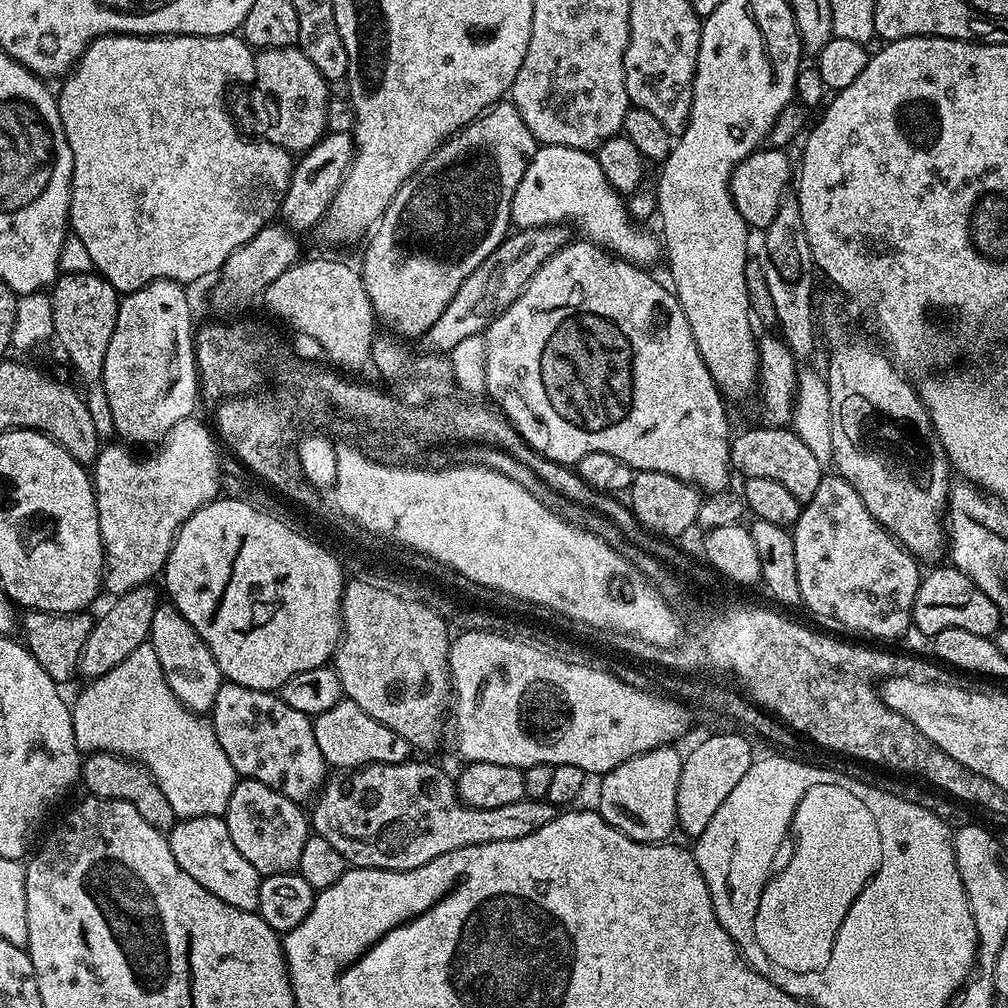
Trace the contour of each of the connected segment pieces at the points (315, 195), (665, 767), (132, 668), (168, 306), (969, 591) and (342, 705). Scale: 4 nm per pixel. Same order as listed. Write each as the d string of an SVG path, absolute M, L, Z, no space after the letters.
M328 132L310 151L303 153L295 161L280 211L287 227L302 232L306 228L315 229L319 225L327 216L330 202L338 192L338 186L342 186L344 175L352 165L355 154L356 141L352 132Z
M672 746L655 748L603 773L598 805L601 818L638 842L659 844L667 841L671 837L668 835L678 828L678 778L682 778L684 756L676 753L676 750Z
M151 642L138 646L130 658L122 658L114 670L89 679L85 684L88 685L70 704L74 738L81 753L109 752L143 764L154 782L158 782L158 790L162 790L170 806L174 806L174 814L179 819L223 816L238 779L234 766L230 766L230 758L226 758L226 750L222 750L222 742L218 742L218 734L214 734L211 723L201 713L190 711L176 697Z
M155 280L120 299L101 384L113 412L116 436L125 443L161 443L174 425L195 413L199 372L192 312L184 292L185 285L174 280Z
M944 566L933 567L929 571L933 572L929 576L927 573L918 586L912 607L915 631L925 632L925 637L931 638L947 628L961 628L970 630L970 634L995 637L1002 627L1000 607L965 572L958 571L955 566L940 567Z
M342 698L330 710L312 721L314 738L318 738L318 750L322 750L322 758L336 770L355 770L365 764L401 764L413 755L414 749L402 734L390 730L382 722L370 718L362 706L353 700Z

